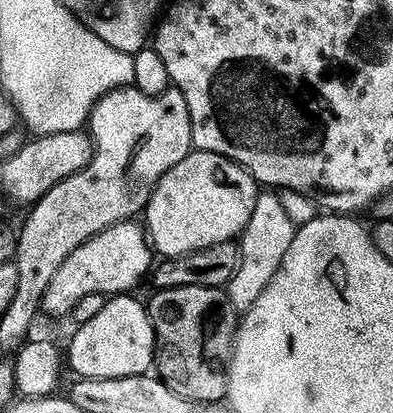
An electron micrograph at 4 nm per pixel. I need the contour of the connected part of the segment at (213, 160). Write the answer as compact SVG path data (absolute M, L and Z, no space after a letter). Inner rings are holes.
M193 149L159 178L157 186L151 191L149 202L144 207L143 225L152 248L162 258L179 257L185 253L206 249L215 243L234 240L251 219L258 192L258 181L242 165L218 153Z

